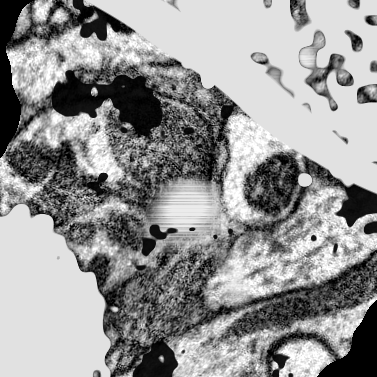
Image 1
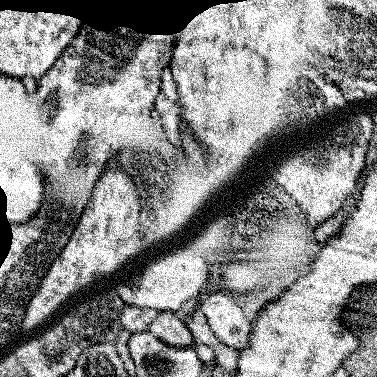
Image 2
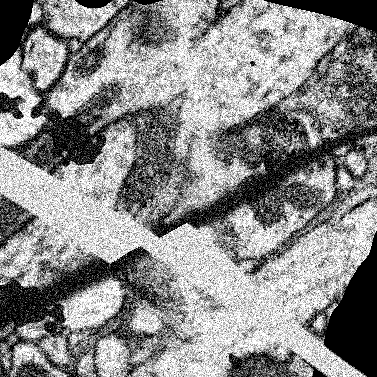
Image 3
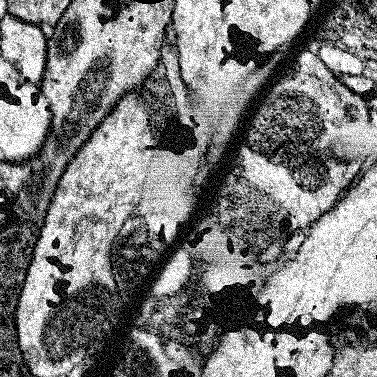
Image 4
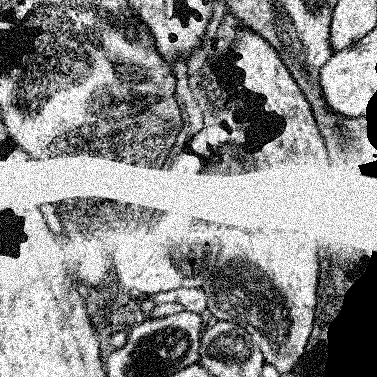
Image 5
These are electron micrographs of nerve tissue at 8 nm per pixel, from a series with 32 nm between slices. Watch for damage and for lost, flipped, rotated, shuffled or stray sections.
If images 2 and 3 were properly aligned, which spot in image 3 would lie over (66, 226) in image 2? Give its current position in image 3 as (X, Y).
(47, 164)

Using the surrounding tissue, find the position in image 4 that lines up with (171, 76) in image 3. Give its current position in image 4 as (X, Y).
(144, 40)

